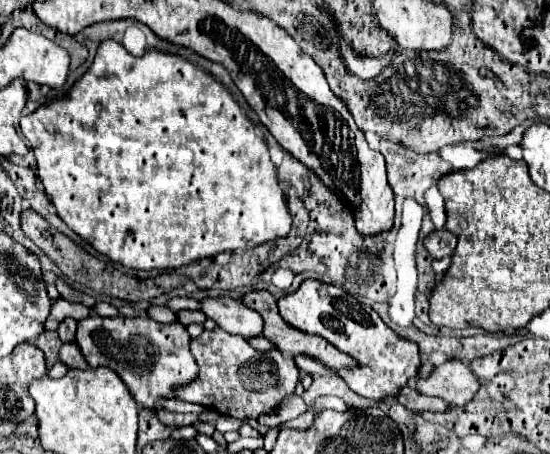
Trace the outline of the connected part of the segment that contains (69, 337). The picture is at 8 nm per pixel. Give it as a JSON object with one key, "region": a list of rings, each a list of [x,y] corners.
{"region":[[[66,317],[66,319],[60,323],[58,333],[60,333],[62,343],[74,341],[74,337],[76,337],[76,321],[74,321],[74,319],[70,319],[70,317]]]}

